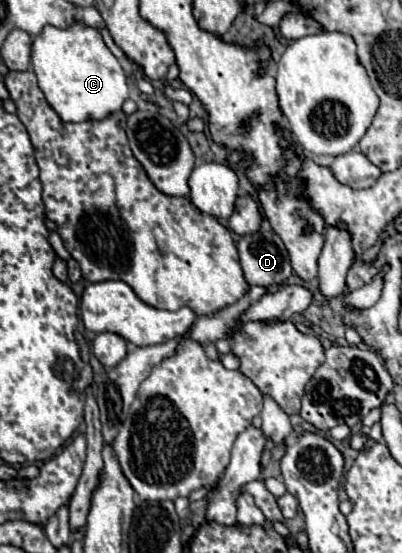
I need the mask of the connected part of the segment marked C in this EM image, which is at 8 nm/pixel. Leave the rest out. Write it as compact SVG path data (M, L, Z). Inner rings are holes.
M72 22L66 28L46 26L32 44L32 70L48 104L64 122L106 118L128 100L124 68L104 44L102 34L84 22Z

